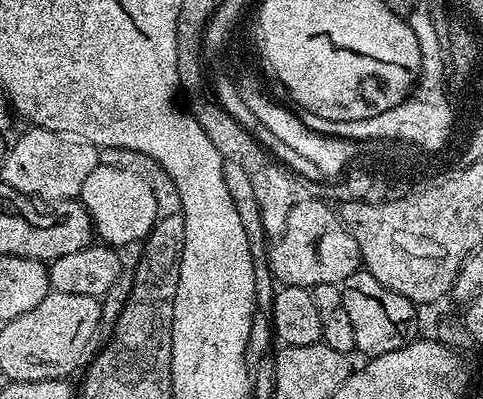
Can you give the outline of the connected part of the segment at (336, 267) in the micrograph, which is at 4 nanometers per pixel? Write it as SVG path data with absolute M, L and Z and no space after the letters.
M321 199L295 204L289 212L285 232L274 239L269 250L271 272L278 281L280 278L283 286L310 288L317 284L341 284L361 269L357 240L353 240L338 213L327 205Z

